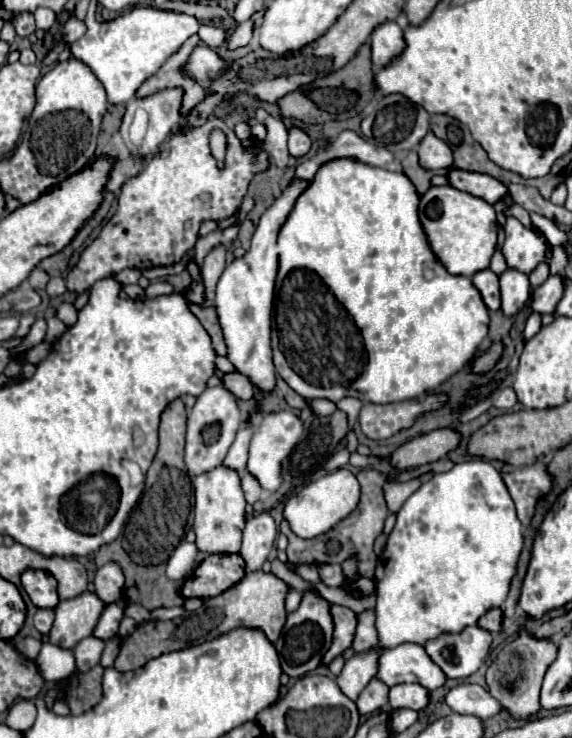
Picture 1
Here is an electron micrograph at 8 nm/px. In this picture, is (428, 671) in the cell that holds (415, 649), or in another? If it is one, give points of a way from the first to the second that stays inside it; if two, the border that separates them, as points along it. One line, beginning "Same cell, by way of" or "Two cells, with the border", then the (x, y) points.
Same cell, by way of (422, 660)

